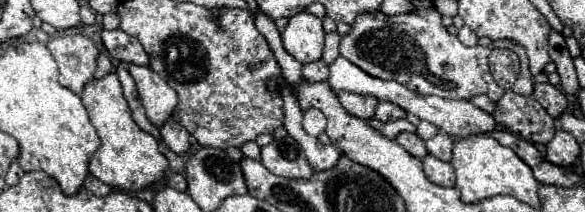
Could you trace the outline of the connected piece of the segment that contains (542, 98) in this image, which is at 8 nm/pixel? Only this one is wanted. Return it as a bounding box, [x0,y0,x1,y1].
[533,82,567,118]

